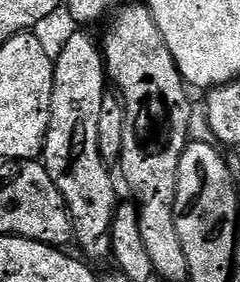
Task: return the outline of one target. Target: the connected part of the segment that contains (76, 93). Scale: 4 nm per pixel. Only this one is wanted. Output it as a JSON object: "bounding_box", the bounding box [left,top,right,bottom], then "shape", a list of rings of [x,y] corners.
{"bounding_box":[40,34,120,259],"shape":[[[90,34],[72,35],[63,44],[62,51],[56,54],[50,123],[40,158],[48,176],[52,176],[52,184],[60,188],[64,204],[68,204],[74,229],[73,241],[82,245],[87,259],[111,257],[110,229],[114,209],[120,201],[120,195],[114,191],[114,178],[106,171],[109,170],[107,163],[100,156],[96,136],[100,104],[104,104],[107,93],[106,60],[99,39]]]}

